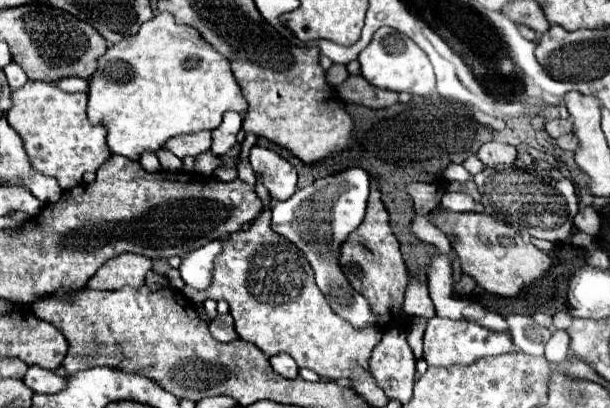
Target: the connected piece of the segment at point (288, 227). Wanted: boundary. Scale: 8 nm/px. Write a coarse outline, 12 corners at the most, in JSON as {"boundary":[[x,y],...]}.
{"boundary":[[368,172],[316,180],[274,202],[272,230],[298,246],[332,310],[376,326],[340,246],[364,220]]}

